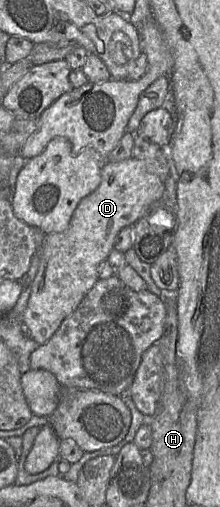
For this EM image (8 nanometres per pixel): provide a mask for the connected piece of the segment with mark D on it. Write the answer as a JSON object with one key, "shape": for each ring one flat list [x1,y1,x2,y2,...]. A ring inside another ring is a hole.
{"shape":[[130,157,118,162,106,162,101,168,101,183,85,196,74,210,68,228,63,232,45,234,43,254,36,277,32,283,31,294,23,314,23,324,27,334,39,345,47,343,58,330,61,323,79,306,84,297,96,284,98,268,113,250,118,233,126,226,133,225,161,204,165,191,163,181,151,172,146,163]]}

